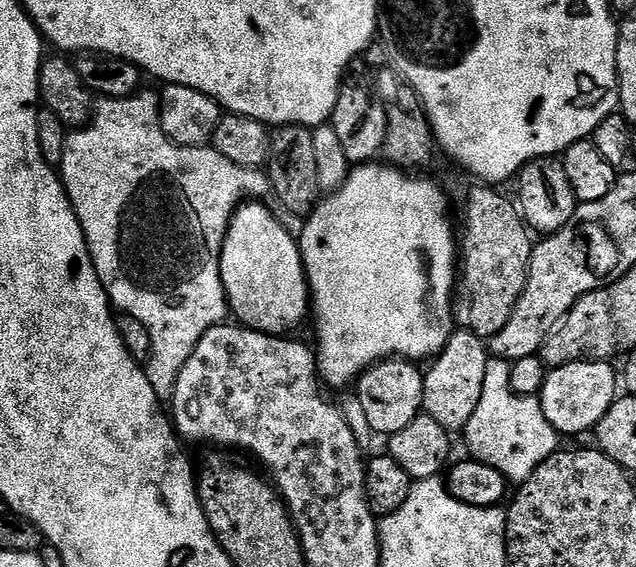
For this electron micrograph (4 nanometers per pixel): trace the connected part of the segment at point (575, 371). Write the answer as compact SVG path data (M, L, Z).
M575 362L553 367L544 378L539 392L542 412L556 432L562 436L593 431L609 411L620 392L620 378L613 363Z

